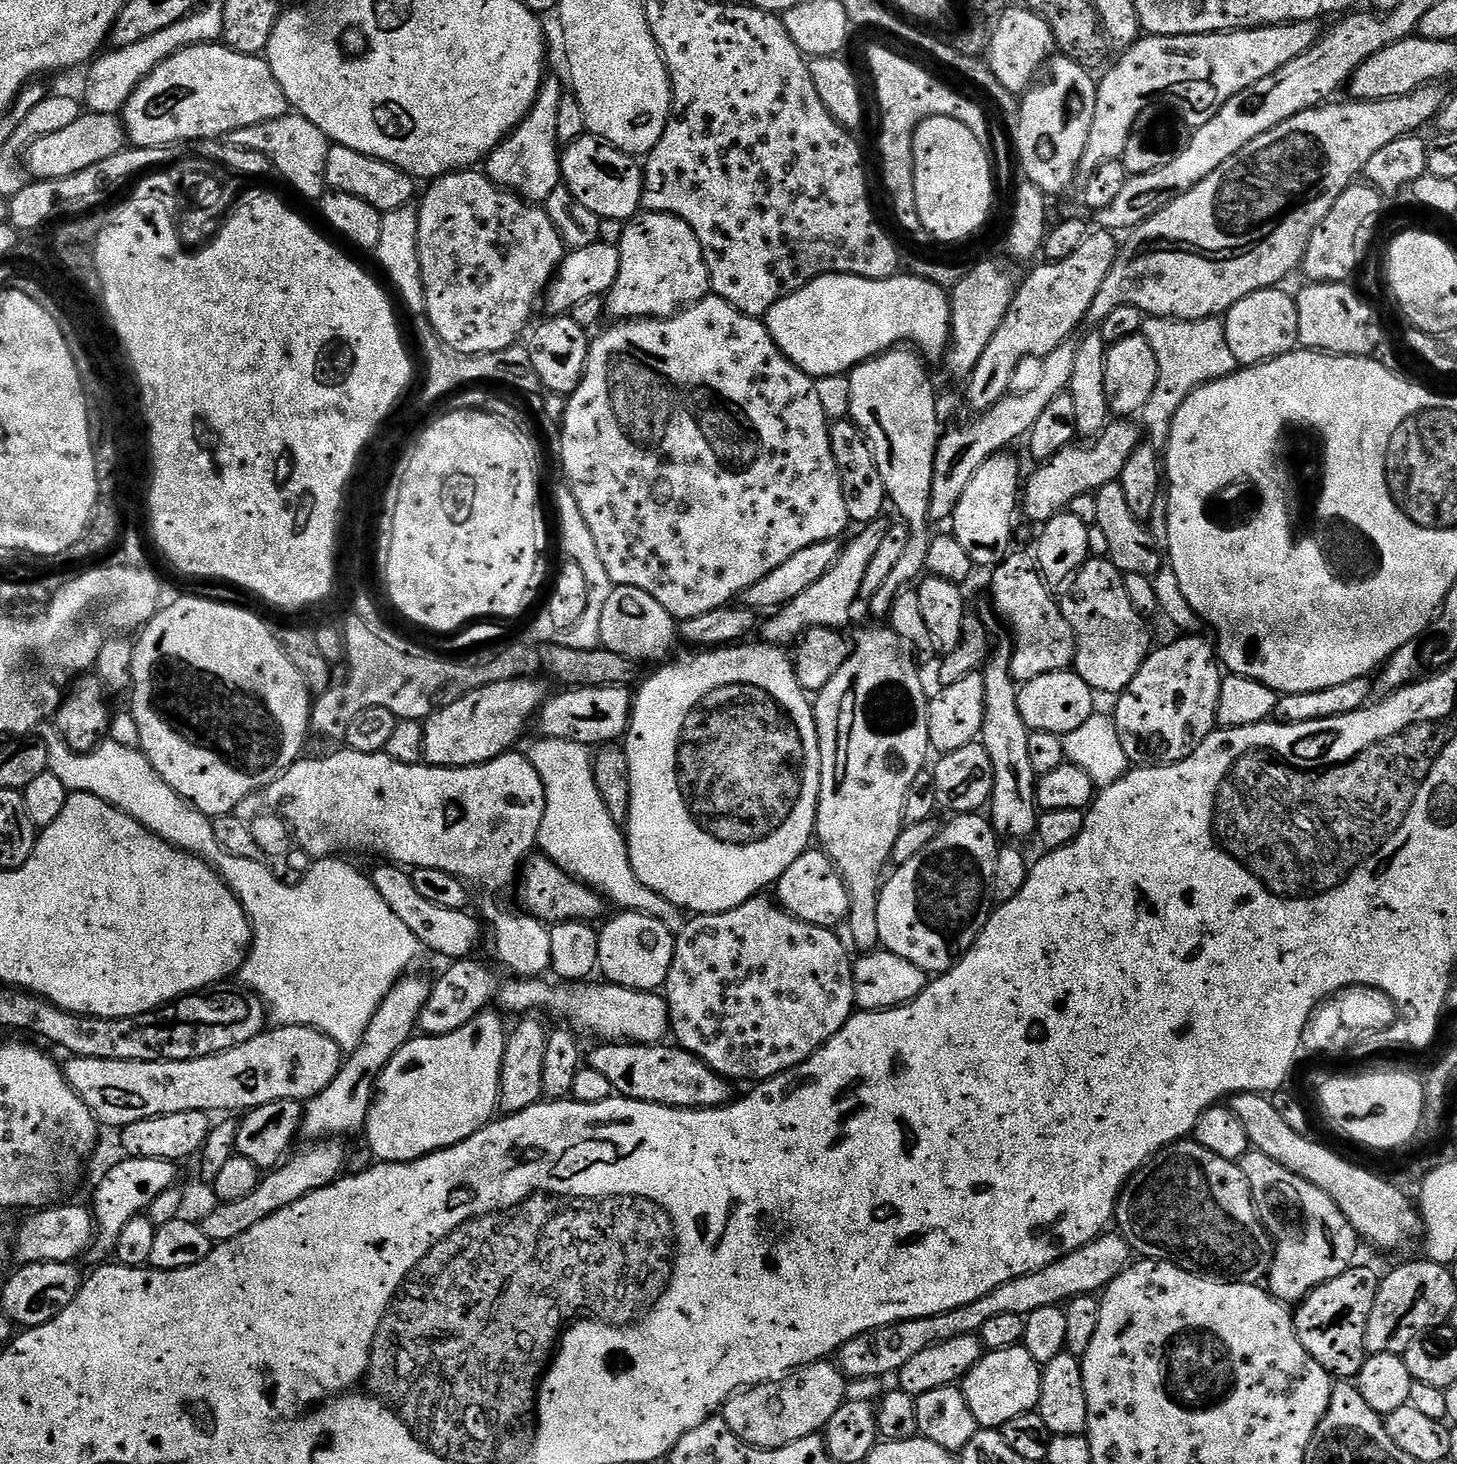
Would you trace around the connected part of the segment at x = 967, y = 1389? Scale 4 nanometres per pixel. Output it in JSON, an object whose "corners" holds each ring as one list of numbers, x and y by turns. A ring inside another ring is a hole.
{"corners":[[1023,1346,981,1355,962,1380,962,1391,980,1428,1003,1429,1010,1418,1033,1411,1040,1402,1041,1365,1030,1358]]}

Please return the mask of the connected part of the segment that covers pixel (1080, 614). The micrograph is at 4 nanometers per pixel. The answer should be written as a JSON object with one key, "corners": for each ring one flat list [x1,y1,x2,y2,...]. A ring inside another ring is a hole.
{"corners":[[1089,558,1064,590,1064,593,1059,593,1058,603,1066,622,1070,622,1070,630,1074,630,1074,671,1080,675,1082,682,1092,688,1093,693,1125,692,1146,662,1153,644,1144,625,1145,617,1134,610,1126,595,1124,573,1119,572,1107,558]]}

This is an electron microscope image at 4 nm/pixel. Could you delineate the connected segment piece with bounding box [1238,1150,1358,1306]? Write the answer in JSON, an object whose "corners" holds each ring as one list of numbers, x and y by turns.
{"corners":[[1250,1150,1238,1163,1242,1174,1246,1174,1246,1182,1250,1182,1260,1220,1271,1230,1274,1241,1272,1269,1266,1277,1267,1291,1277,1300,1296,1306,1315,1288,1353,1267,1358,1237,1330,1194,1298,1178,1298,1174,1290,1174,1290,1170,1278,1166,1274,1158,1266,1158,1261,1152]]}

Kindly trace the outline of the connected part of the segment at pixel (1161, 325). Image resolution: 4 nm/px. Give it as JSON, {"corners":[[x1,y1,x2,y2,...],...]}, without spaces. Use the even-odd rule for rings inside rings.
{"corners":[[1145,317,1140,334,1146,338,1158,362,1158,381,1150,399,1140,411,1148,443,1163,453,1169,442,1174,414,1194,389,1221,380,1237,371,1234,354,1226,342,1223,321,1217,317,1198,320,1176,320,1172,317]]}

